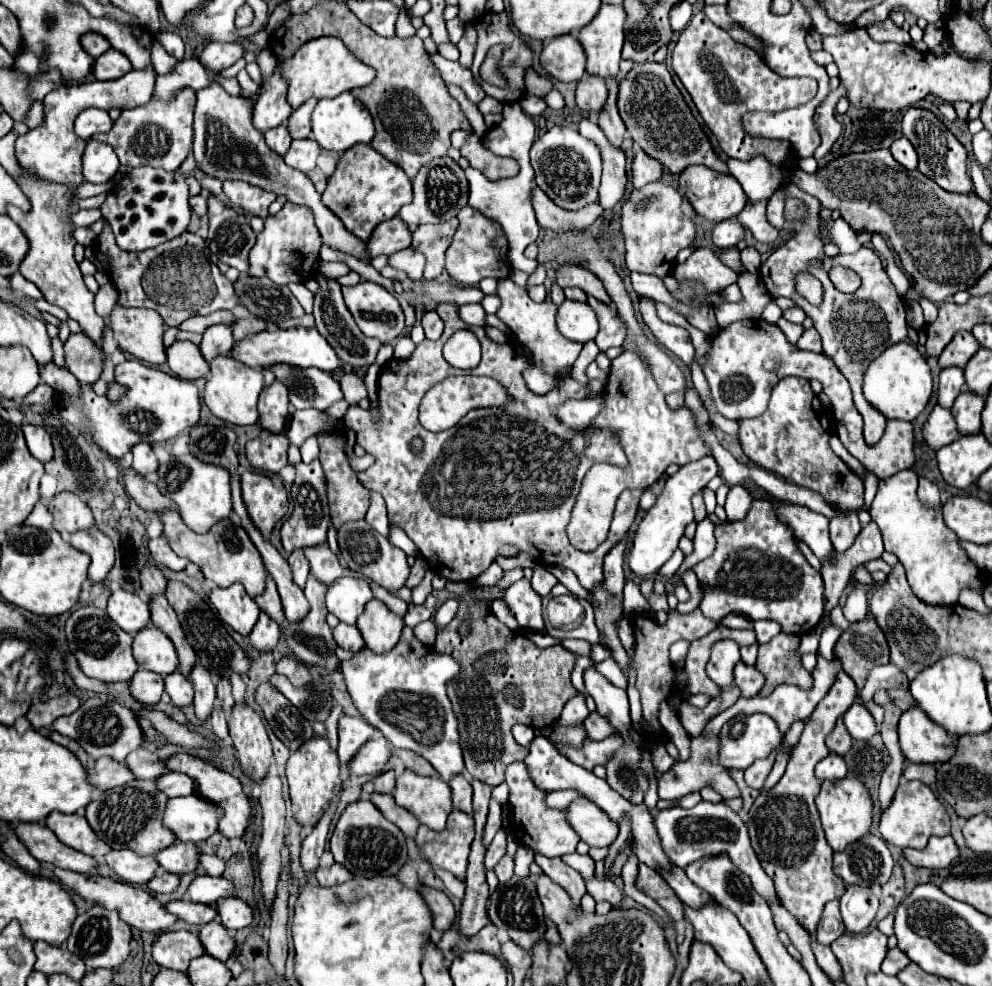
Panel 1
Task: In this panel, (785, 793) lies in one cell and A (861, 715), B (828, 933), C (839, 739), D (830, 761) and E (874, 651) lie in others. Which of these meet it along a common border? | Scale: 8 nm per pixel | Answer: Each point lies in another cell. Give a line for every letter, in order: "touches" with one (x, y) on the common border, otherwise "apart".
A: touches (848, 707)
B: touches (821, 913)
C: touches (829, 733)
D: touches (815, 768)
E: touches (851, 678)

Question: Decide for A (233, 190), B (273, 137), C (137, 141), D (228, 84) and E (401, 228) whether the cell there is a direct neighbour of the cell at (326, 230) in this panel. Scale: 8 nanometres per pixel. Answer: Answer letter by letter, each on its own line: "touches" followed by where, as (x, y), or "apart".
A: touches (253, 185)
B: touches (270, 147)
C: touches (192, 122)
D: touches (223, 87)
E: touches (368, 251)

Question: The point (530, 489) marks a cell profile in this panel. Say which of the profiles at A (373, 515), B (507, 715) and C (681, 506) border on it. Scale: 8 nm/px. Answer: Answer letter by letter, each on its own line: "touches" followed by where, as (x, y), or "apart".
A: touches (384, 504)
B: touches (459, 581)
C: touches (663, 486)

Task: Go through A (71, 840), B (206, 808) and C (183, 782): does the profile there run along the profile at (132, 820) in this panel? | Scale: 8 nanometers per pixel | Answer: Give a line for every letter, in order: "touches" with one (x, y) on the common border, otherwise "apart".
A: touches (96, 833)
B: touches (165, 824)
C: touches (161, 790)

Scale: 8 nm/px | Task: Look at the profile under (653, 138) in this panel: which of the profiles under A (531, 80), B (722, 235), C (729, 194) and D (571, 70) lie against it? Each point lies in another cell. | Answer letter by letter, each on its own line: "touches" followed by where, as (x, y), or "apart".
A: apart
B: apart
C: touches (707, 167)
D: apart

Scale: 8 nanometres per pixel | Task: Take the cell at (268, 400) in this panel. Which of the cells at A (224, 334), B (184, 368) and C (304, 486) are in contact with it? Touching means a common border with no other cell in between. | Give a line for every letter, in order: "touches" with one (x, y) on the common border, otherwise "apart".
A: apart
B: apart
C: apart

